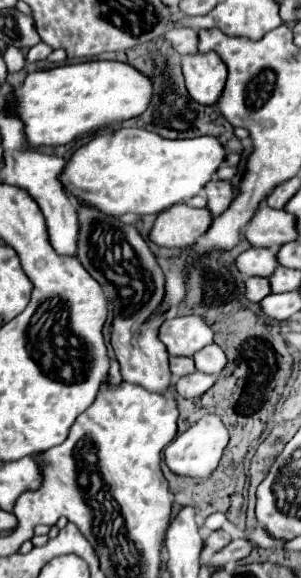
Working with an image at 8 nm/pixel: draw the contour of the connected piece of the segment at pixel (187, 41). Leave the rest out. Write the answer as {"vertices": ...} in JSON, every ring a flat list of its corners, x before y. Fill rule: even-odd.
{"vertices":[[171,28,167,32,167,38,173,42,175,50,179,54,183,54,183,56,197,52,199,36,197,36,197,32,193,28]]}

